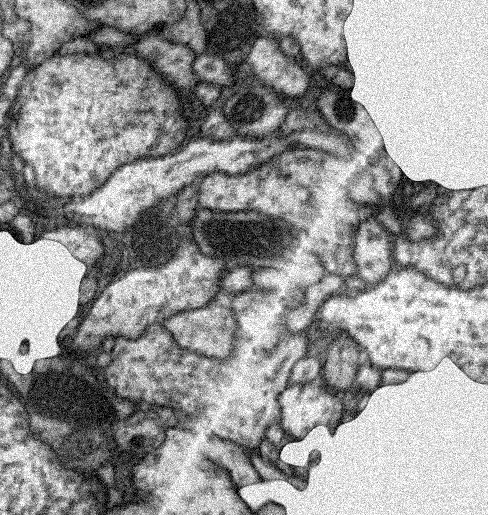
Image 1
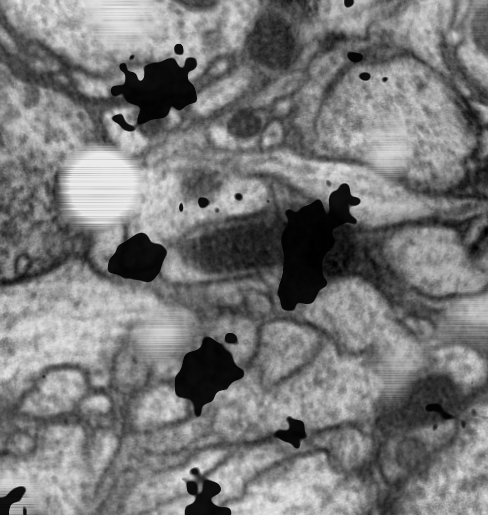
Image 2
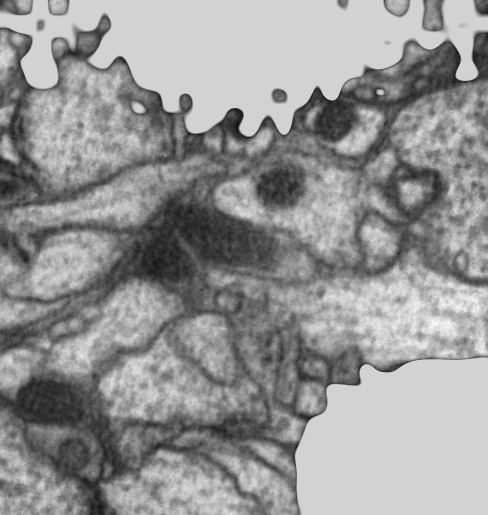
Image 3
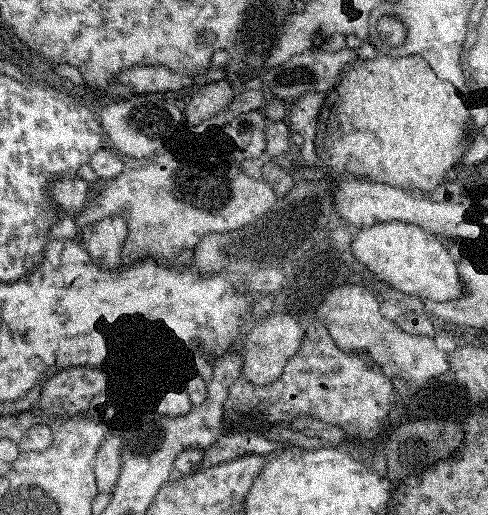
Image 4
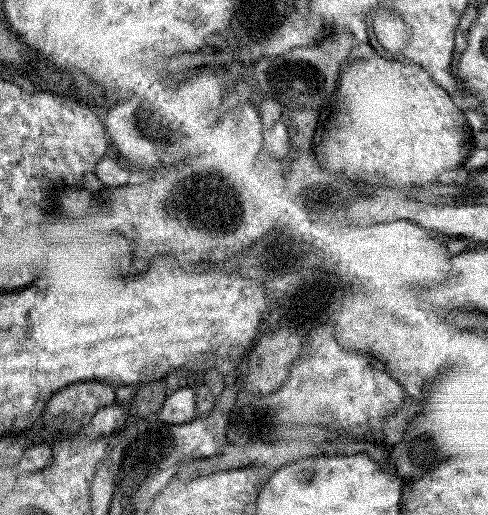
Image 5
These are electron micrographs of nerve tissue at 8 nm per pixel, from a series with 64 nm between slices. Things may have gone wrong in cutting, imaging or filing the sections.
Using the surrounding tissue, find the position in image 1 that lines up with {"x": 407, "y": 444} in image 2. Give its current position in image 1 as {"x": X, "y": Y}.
{"x": 81, "y": 433}

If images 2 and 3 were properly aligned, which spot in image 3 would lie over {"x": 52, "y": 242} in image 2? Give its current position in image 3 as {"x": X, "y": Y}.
{"x": 436, "y": 238}

